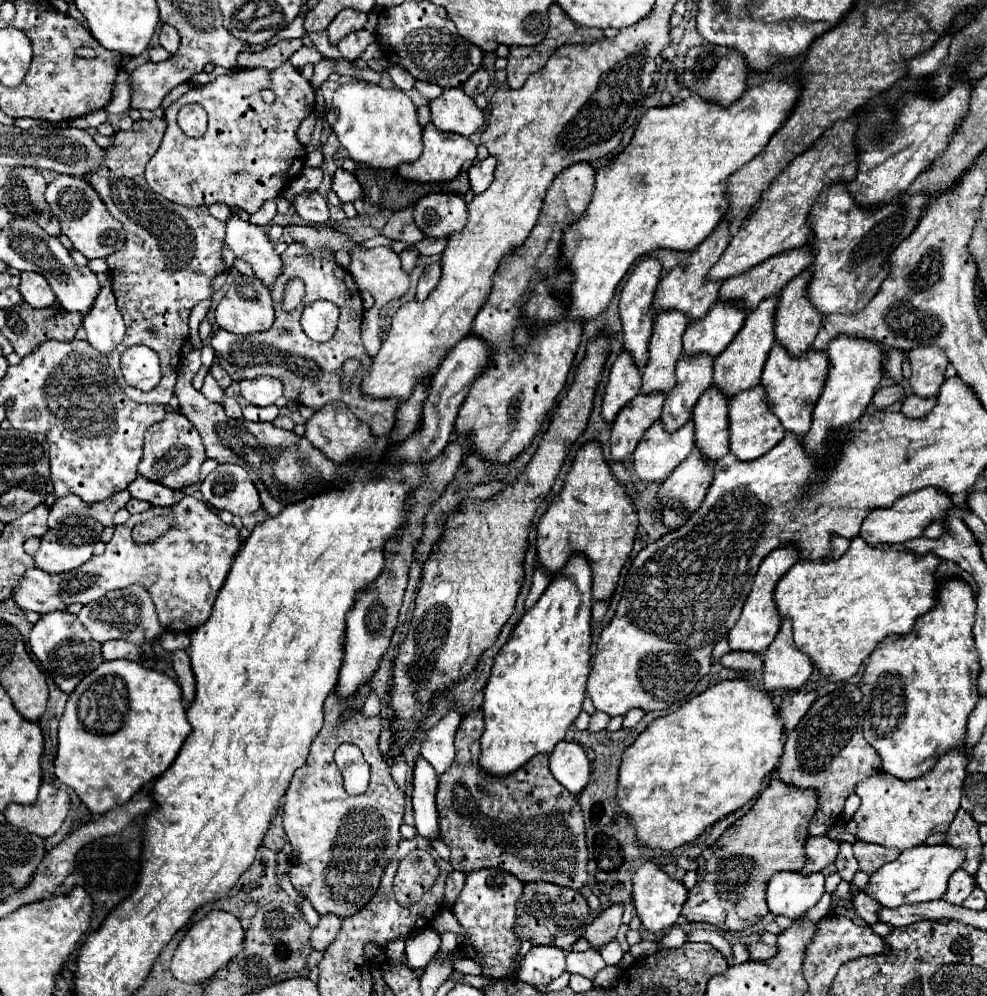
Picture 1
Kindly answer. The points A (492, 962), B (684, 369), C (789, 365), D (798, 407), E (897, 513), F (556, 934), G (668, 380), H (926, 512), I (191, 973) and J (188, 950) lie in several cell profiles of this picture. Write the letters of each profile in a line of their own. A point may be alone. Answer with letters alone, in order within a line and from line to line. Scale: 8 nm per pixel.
A
B
C D
E H
F
G
I J

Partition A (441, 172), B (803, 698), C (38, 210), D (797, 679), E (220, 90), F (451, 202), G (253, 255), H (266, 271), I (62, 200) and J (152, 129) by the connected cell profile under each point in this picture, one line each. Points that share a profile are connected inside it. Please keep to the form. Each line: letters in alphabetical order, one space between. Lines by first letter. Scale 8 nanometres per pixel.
A
B
C
D
E
F
G H
I
J

